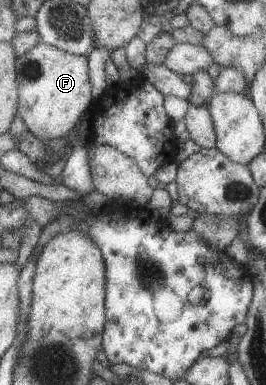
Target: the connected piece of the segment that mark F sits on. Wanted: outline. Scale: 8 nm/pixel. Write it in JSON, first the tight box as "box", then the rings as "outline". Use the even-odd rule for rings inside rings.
{"box":[16,43,95,141],"outline":[[[38,43],[16,59],[18,80],[18,113],[28,130],[41,141],[68,137],[84,112],[95,106],[89,77],[88,57]]]}

